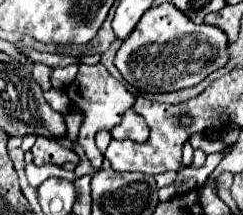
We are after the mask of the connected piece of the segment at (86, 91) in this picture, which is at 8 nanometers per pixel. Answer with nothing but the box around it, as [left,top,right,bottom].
[65,64,135,168]

